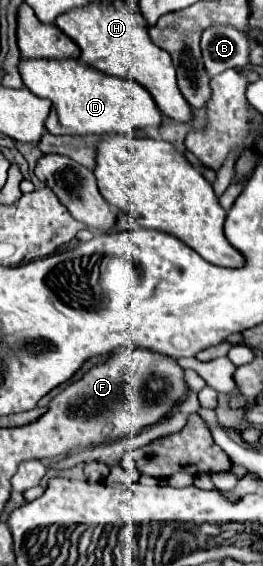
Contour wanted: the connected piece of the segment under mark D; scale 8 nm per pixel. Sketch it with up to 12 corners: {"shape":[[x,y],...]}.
{"shape":[[23,59],[53,135],[157,129],[143,85],[81,59]]}

